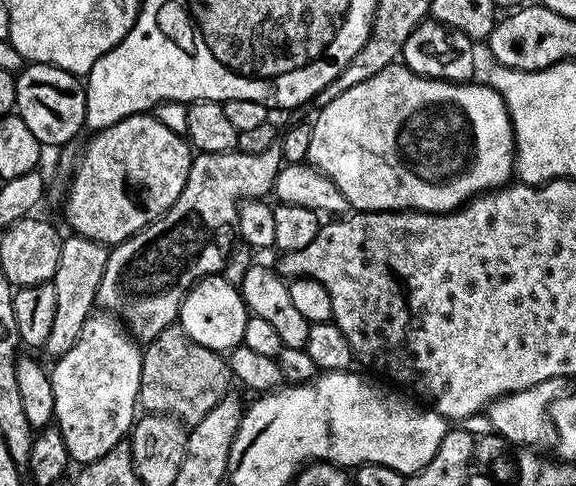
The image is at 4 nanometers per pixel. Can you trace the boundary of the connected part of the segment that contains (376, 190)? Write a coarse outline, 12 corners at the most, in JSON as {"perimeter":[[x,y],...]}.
{"perimeter":[[402,63],[322,106],[355,211],[451,213],[515,173],[486,83]]}

